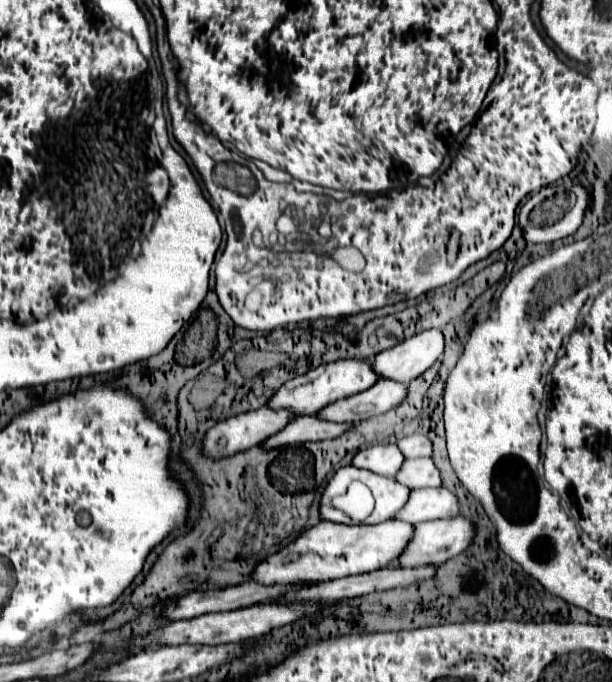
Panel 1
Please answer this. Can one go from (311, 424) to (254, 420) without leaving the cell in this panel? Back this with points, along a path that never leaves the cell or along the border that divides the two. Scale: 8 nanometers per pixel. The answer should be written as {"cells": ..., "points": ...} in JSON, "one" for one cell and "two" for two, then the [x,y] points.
{"cells":"two","points":[[261,447],[263,441],[272,438],[273,435],[287,428],[288,424],[291,424],[297,417]]}

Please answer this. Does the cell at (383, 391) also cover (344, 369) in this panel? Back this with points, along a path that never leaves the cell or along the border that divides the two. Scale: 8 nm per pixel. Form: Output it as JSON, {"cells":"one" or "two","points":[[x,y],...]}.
{"cells":"two","points":[[317,414],[339,399],[366,391],[382,378]]}

